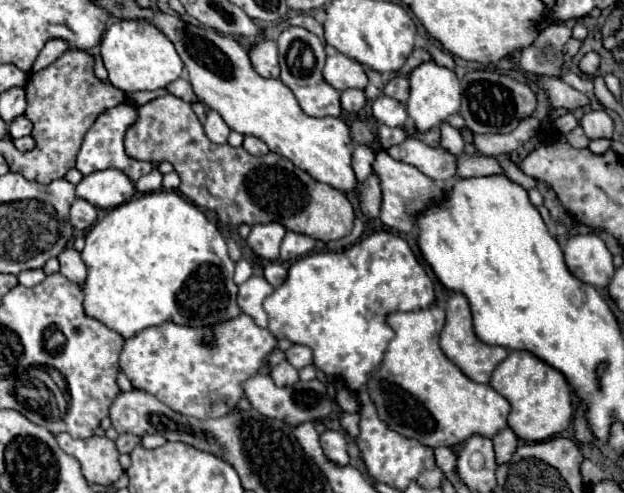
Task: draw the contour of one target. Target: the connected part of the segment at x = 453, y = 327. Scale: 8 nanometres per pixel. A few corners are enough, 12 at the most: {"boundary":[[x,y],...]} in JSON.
{"boundary":[[454,292],[439,344],[473,382],[489,382],[503,346],[473,334],[467,298]]}

